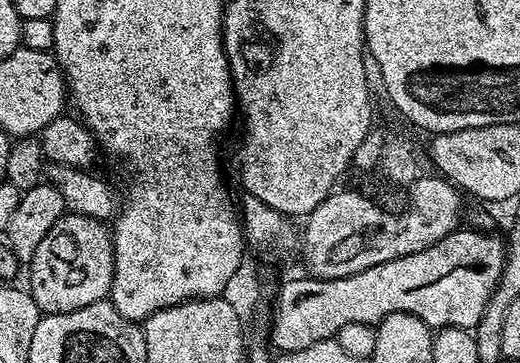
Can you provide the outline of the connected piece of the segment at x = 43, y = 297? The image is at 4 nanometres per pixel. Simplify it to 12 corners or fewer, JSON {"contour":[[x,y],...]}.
{"contour":[[64,213],[29,260],[43,315],[111,293],[108,224]]}

